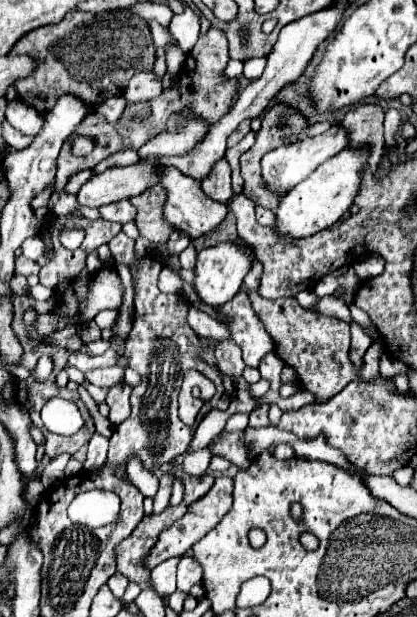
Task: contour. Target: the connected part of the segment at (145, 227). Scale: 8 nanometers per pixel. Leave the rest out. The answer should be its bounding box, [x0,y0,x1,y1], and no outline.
[130,186,172,246]

